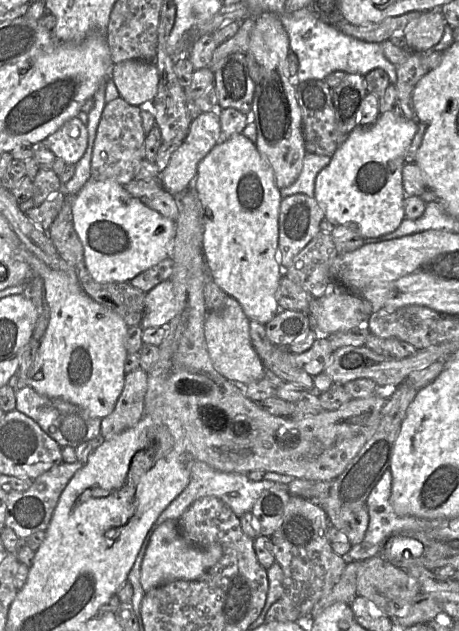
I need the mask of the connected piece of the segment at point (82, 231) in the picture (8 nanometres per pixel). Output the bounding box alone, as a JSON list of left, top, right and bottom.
[72,179,176,283]

